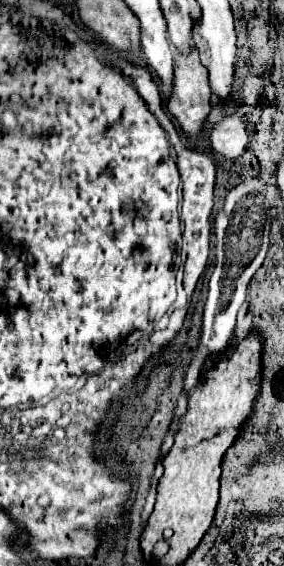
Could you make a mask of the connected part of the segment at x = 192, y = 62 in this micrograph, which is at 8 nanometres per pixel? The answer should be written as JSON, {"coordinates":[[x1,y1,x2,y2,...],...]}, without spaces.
{"coordinates":[[193,47,187,55,177,53,175,71,173,71,173,91,167,101,167,111,177,117,177,121,181,123,181,129,187,133,189,141,195,141,195,137,201,135,203,121,207,119,207,115,211,111,211,95,213,95,213,91,209,85,209,73,203,67,203,63,199,61,197,47]]}

